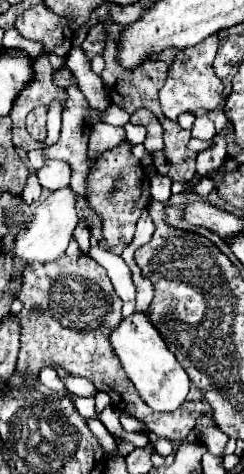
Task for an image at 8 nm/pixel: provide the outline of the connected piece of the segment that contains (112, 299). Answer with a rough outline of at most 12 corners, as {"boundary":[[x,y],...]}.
{"boundary":[[76,240],[24,268],[16,370],[92,380],[152,434],[184,440],[207,402],[154,412],[110,352],[122,300]]}

